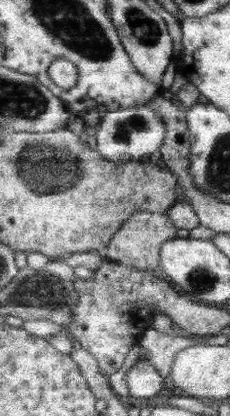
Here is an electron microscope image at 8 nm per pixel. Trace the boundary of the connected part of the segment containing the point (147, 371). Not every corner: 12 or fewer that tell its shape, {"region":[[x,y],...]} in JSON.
{"region":[[147,361],[126,371],[129,395],[151,398],[165,389],[164,379]]}

